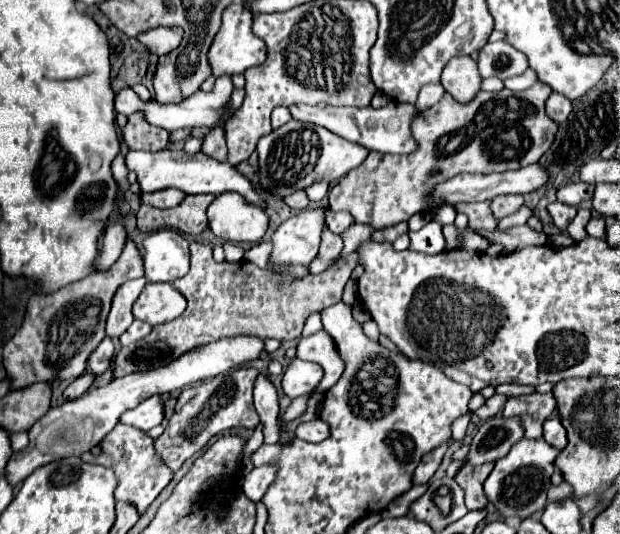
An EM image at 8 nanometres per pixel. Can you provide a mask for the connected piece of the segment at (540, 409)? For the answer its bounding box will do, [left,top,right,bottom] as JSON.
[503,392,555,438]

